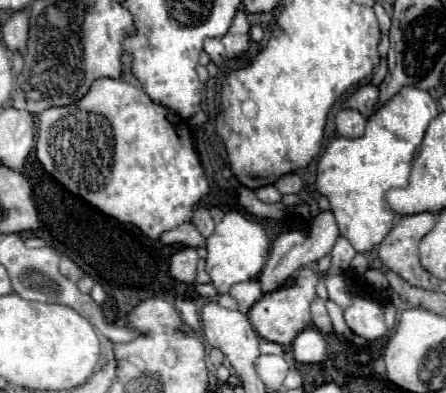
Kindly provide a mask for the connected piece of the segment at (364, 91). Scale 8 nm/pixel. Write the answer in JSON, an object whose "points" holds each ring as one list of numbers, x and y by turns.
{"points":[[369,83,369,85,359,87,359,89,345,101,345,107,357,109,357,111,361,111,361,115,369,117,369,115,377,109,377,103,379,103,379,87]]}

